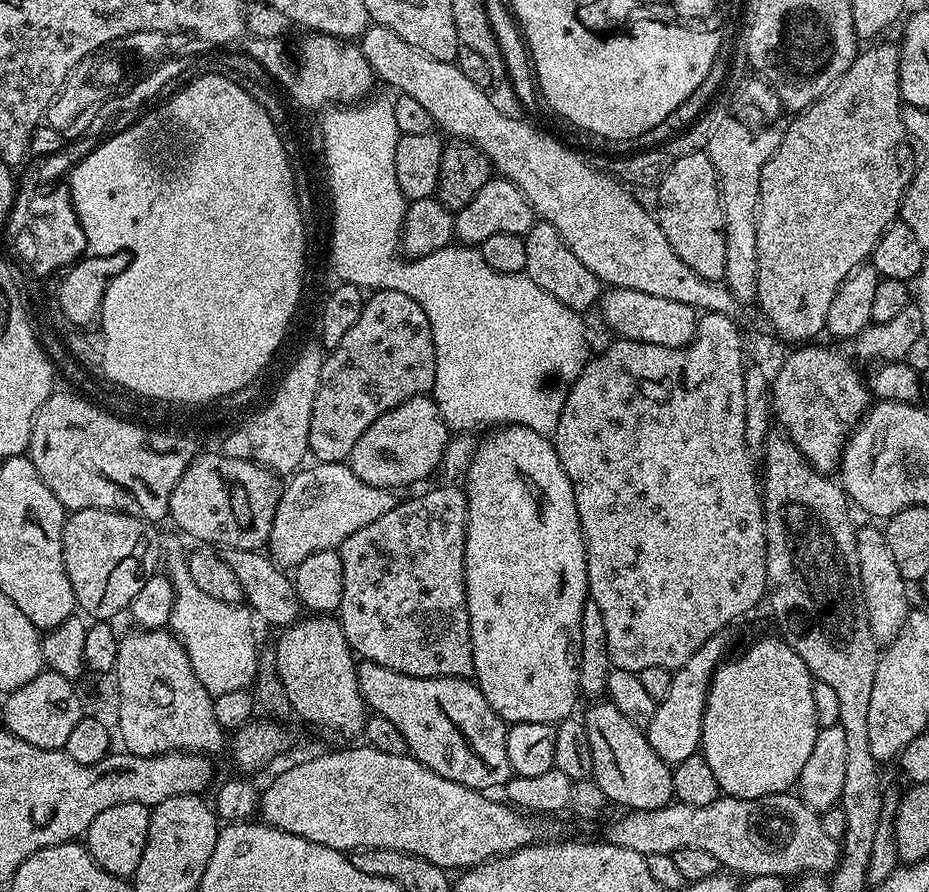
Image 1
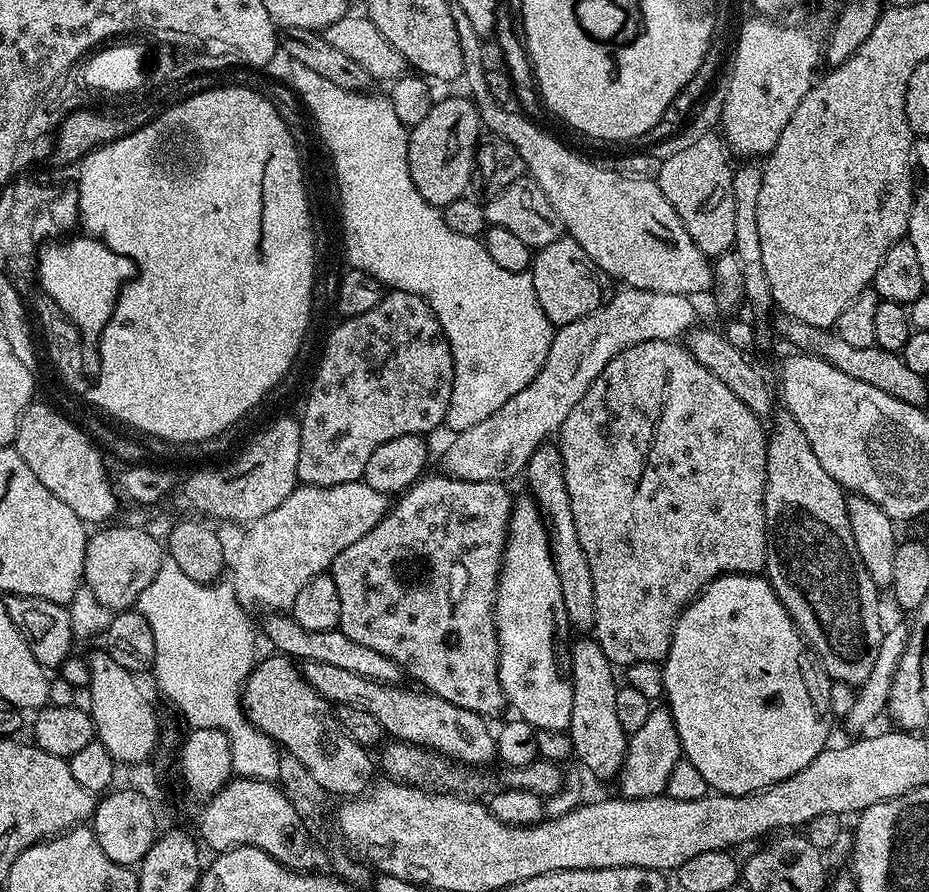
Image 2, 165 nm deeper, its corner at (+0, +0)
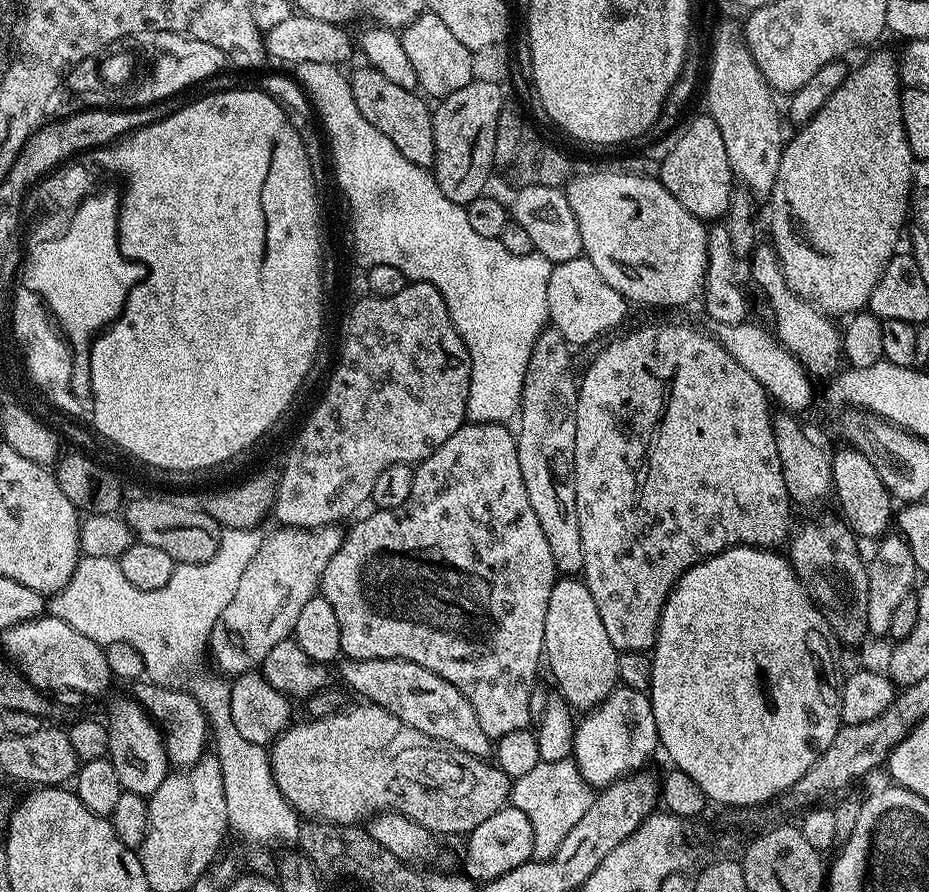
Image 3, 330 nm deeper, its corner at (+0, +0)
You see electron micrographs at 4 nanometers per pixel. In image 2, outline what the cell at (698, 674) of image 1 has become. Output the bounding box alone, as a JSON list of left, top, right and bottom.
[618,706,681,800]

